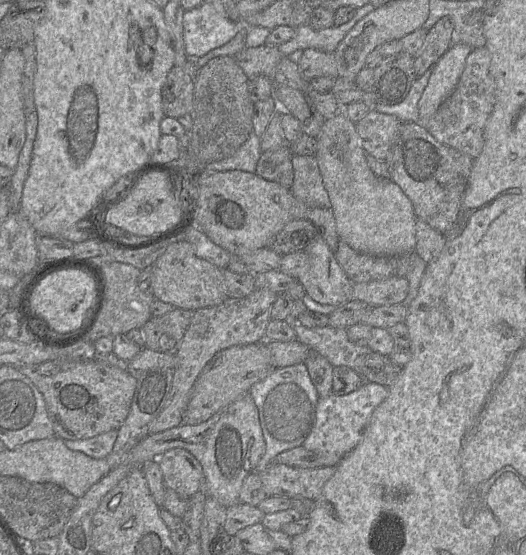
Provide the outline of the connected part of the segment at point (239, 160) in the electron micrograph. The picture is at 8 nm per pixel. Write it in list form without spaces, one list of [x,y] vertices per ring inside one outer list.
[[[252,131],[248,139],[232,156],[220,161],[206,163],[203,172],[242,170],[255,173],[257,162],[262,153],[260,141],[260,137]]]

